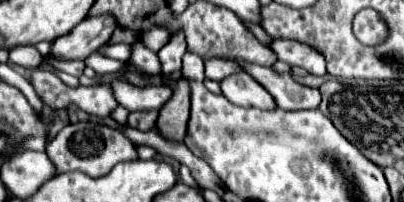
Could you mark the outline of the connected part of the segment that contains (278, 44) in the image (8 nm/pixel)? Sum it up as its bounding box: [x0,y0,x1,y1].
[267,39,327,75]

